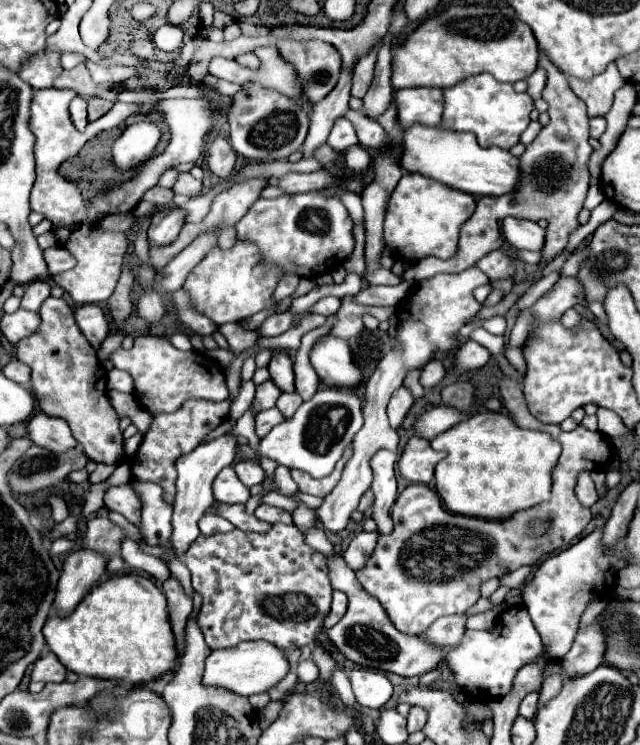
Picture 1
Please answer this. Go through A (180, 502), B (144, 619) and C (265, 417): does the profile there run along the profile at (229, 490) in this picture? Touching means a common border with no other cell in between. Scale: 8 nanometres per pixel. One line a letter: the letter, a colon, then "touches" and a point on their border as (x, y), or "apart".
A: touches (215, 477)
B: apart
C: apart

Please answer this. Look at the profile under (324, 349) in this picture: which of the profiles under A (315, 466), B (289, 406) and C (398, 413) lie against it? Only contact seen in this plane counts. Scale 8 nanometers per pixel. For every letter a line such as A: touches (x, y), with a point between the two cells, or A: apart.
A: touches (338, 386)
B: apart
C: apart

